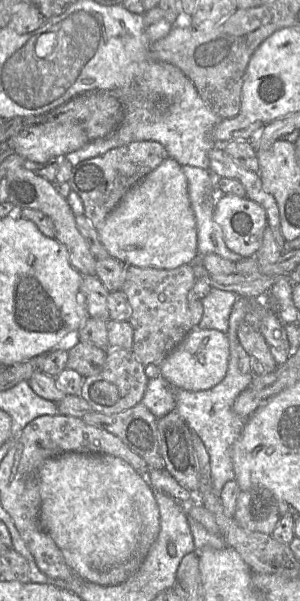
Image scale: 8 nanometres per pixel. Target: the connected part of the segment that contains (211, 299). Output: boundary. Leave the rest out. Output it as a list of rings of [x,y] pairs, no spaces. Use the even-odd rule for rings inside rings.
[[[212,287],[210,293],[201,299],[203,315],[196,328],[215,329],[227,334],[231,310],[238,297],[233,291]]]

